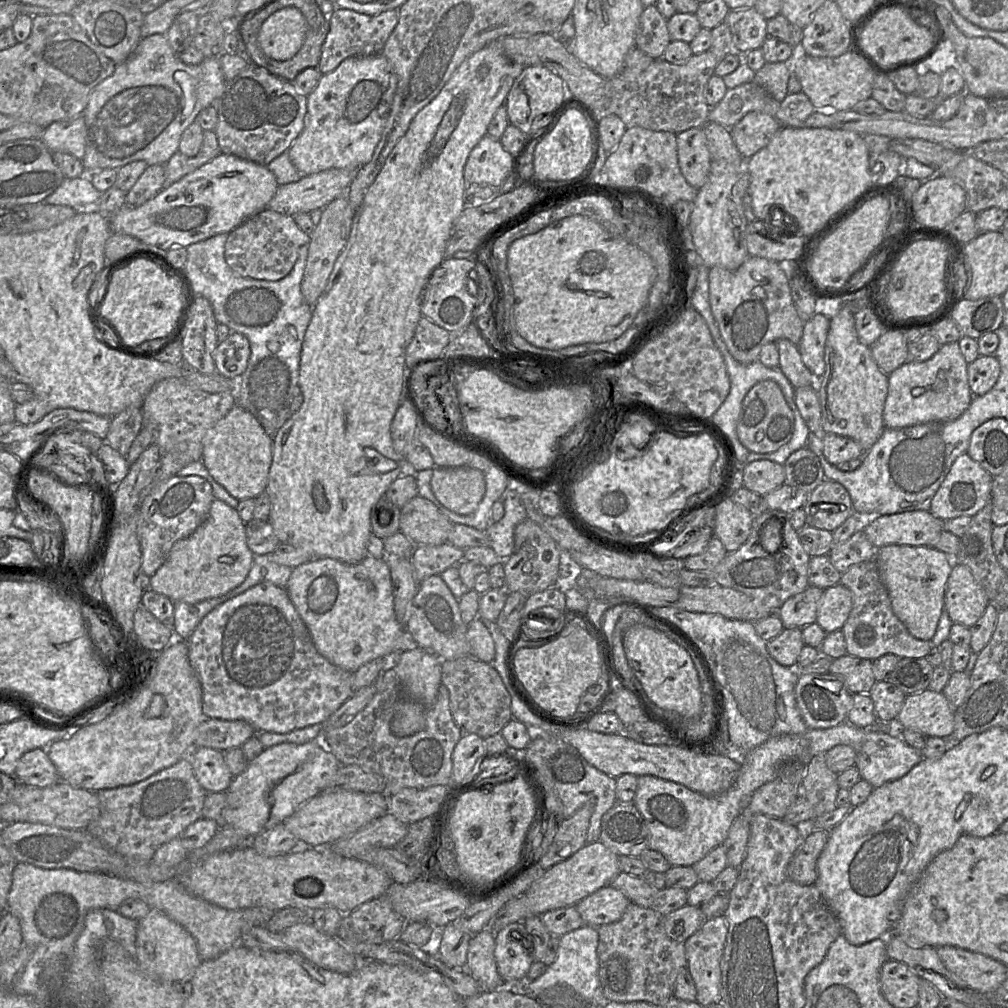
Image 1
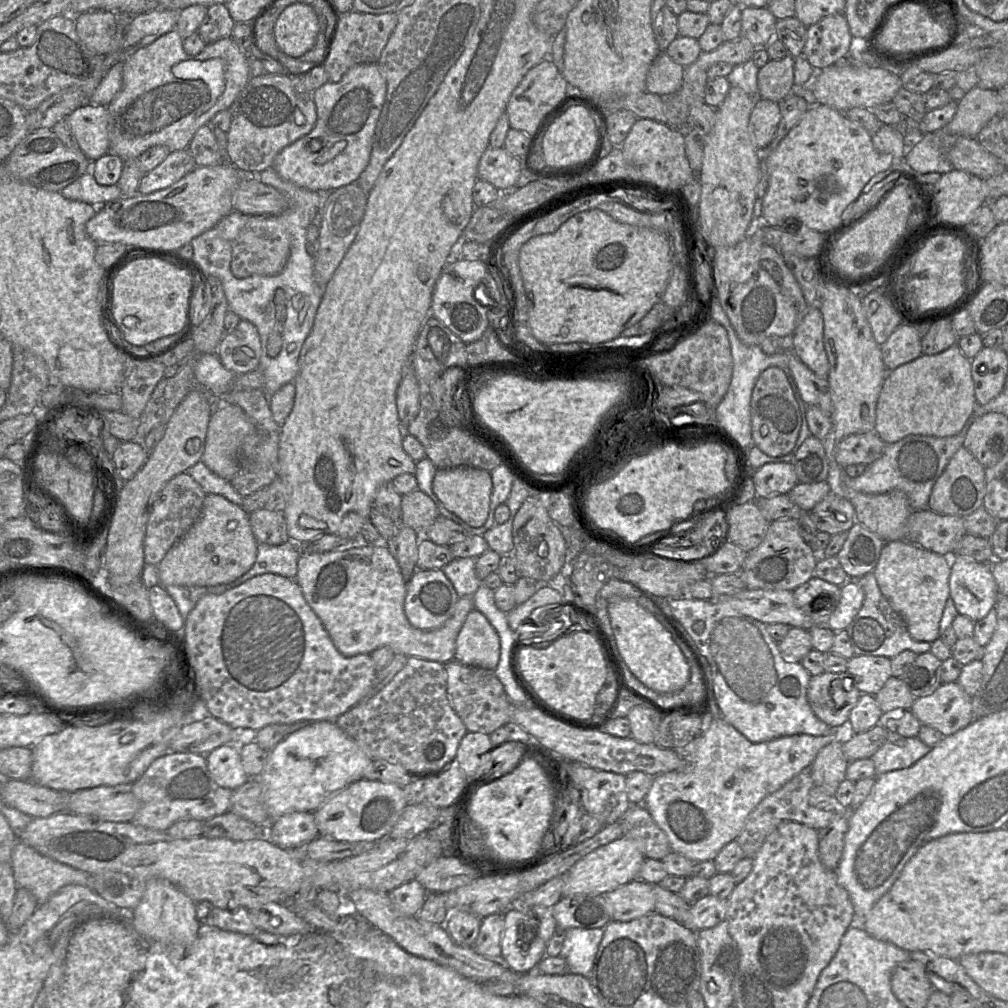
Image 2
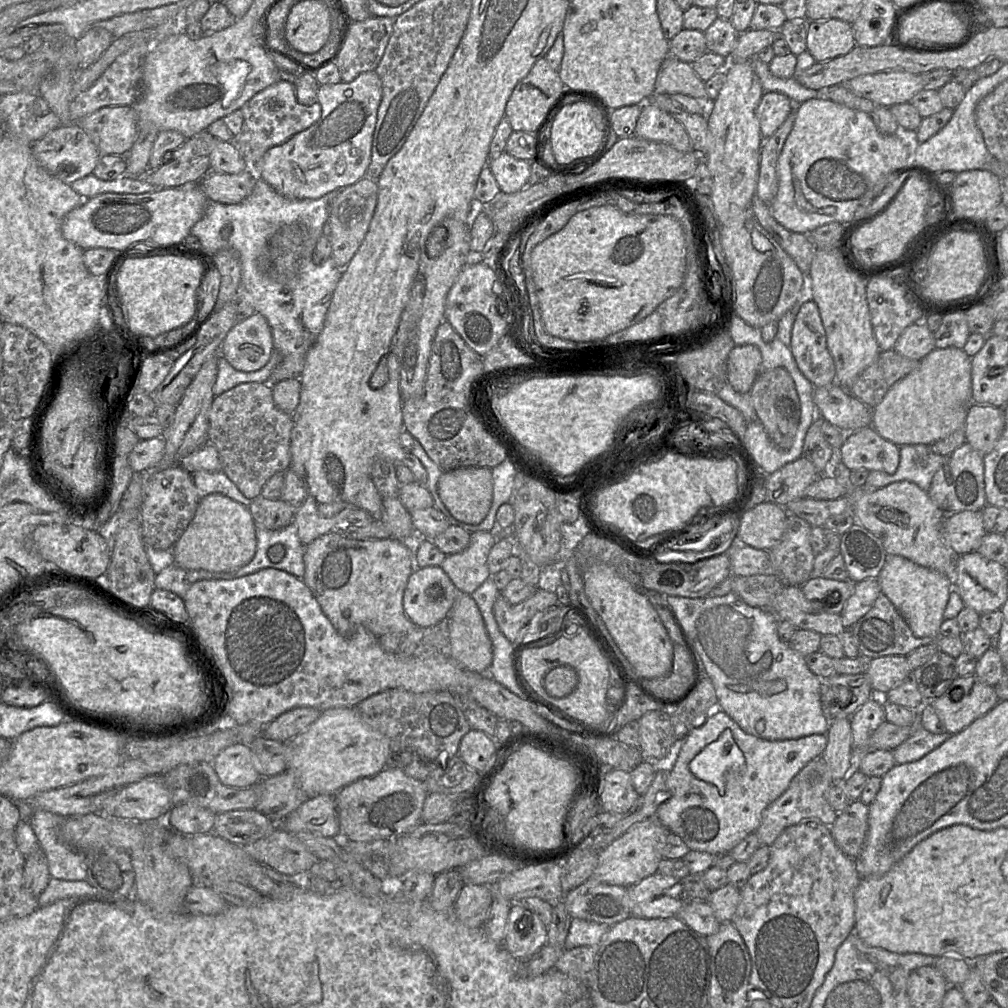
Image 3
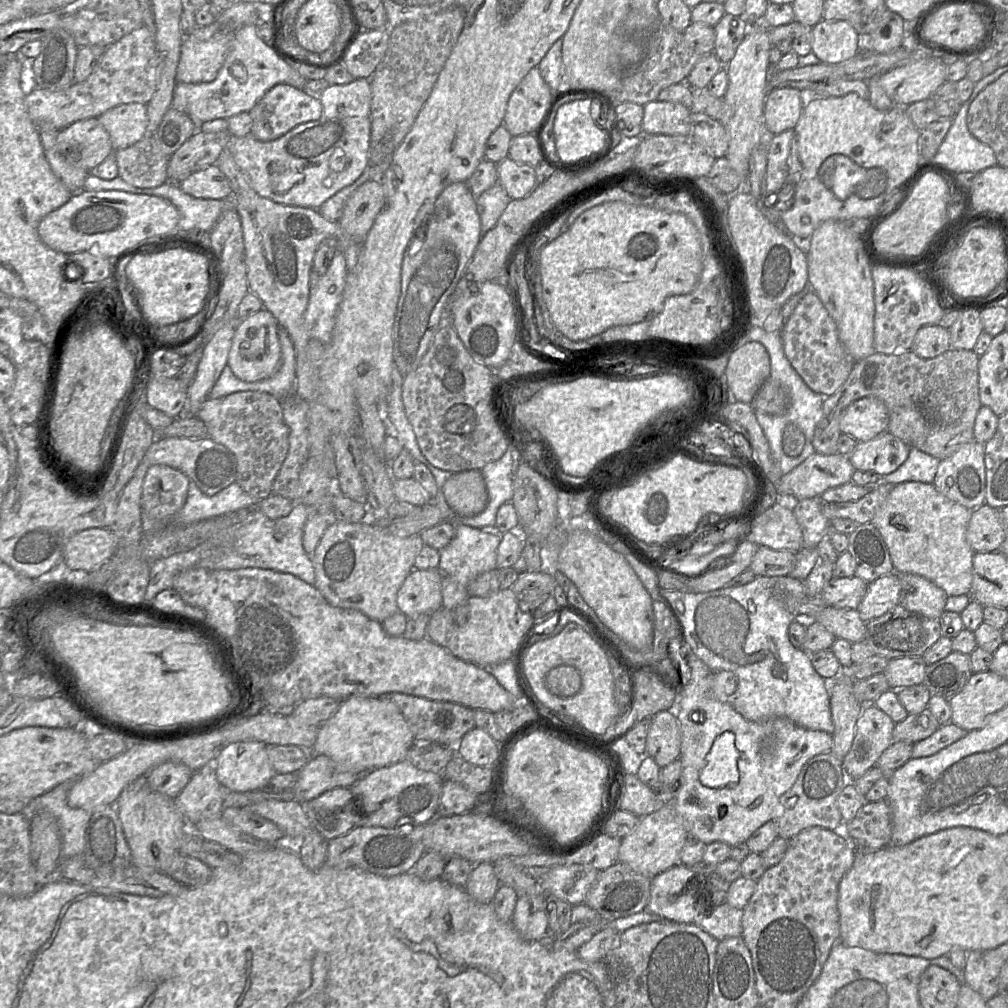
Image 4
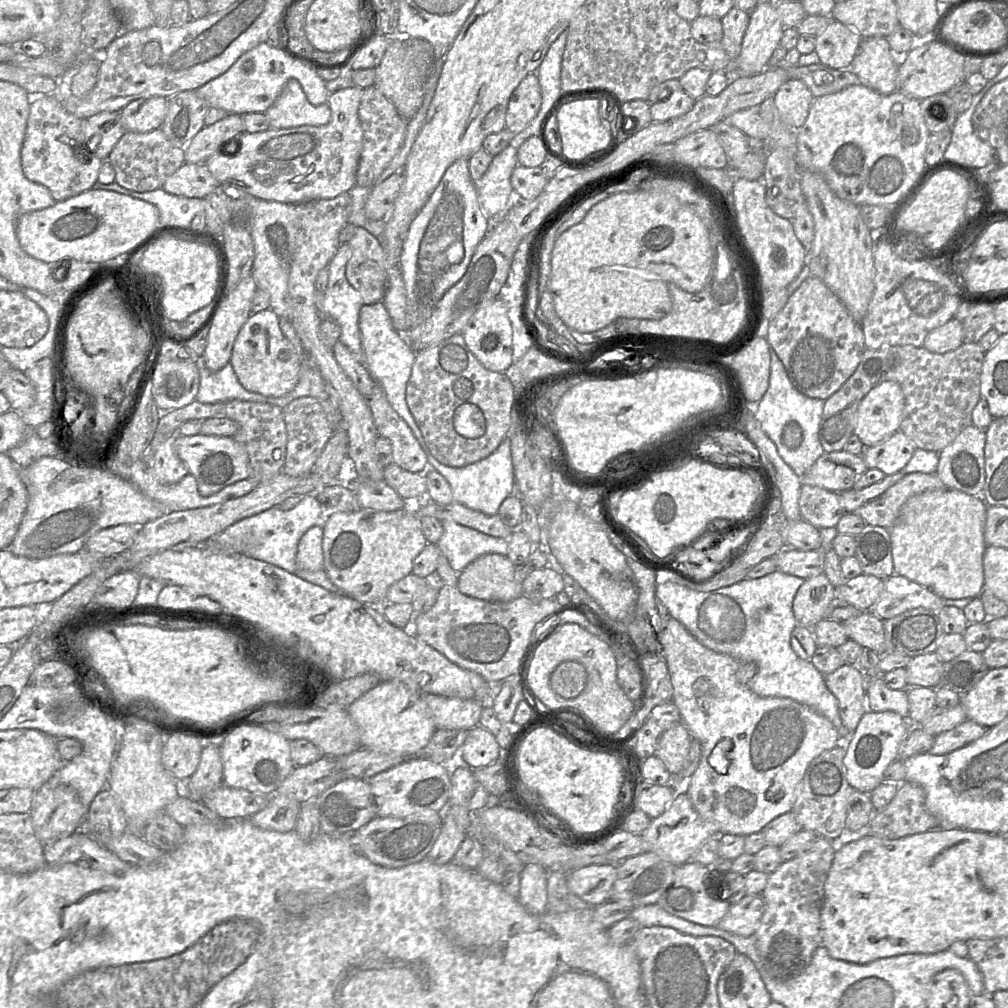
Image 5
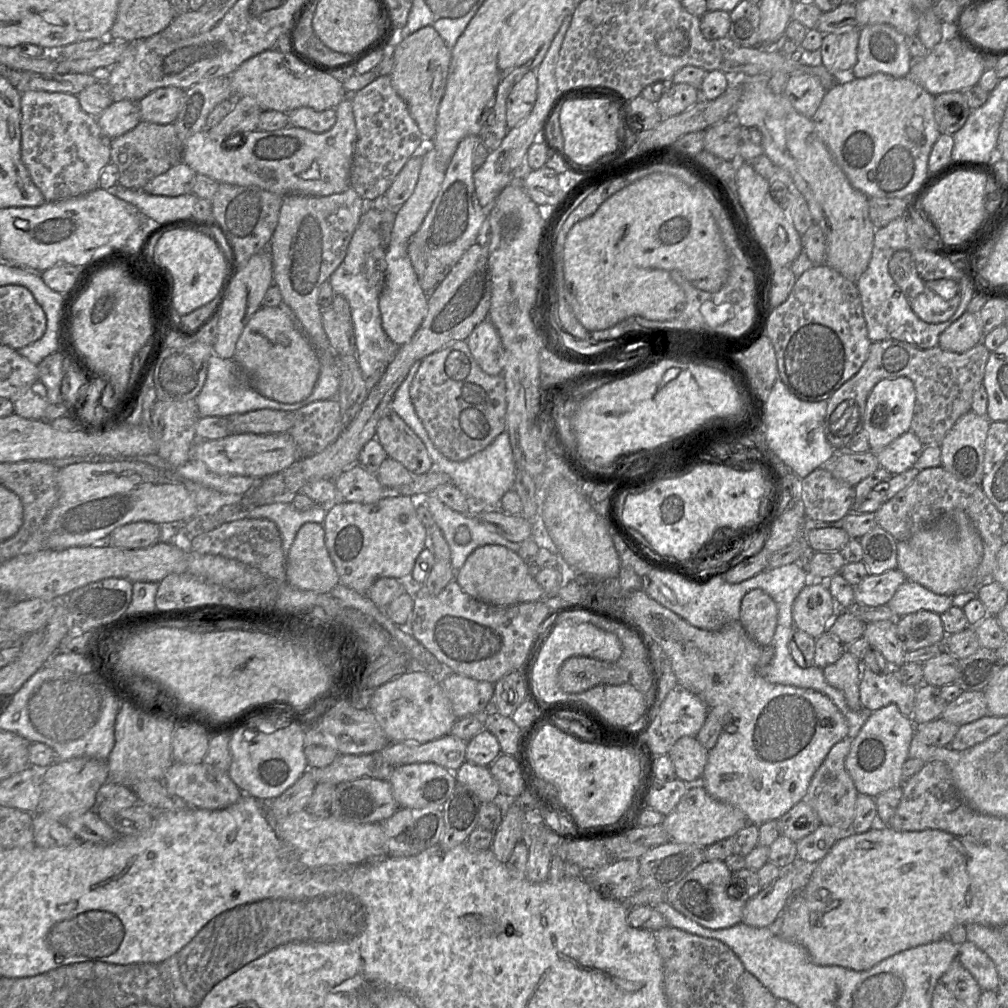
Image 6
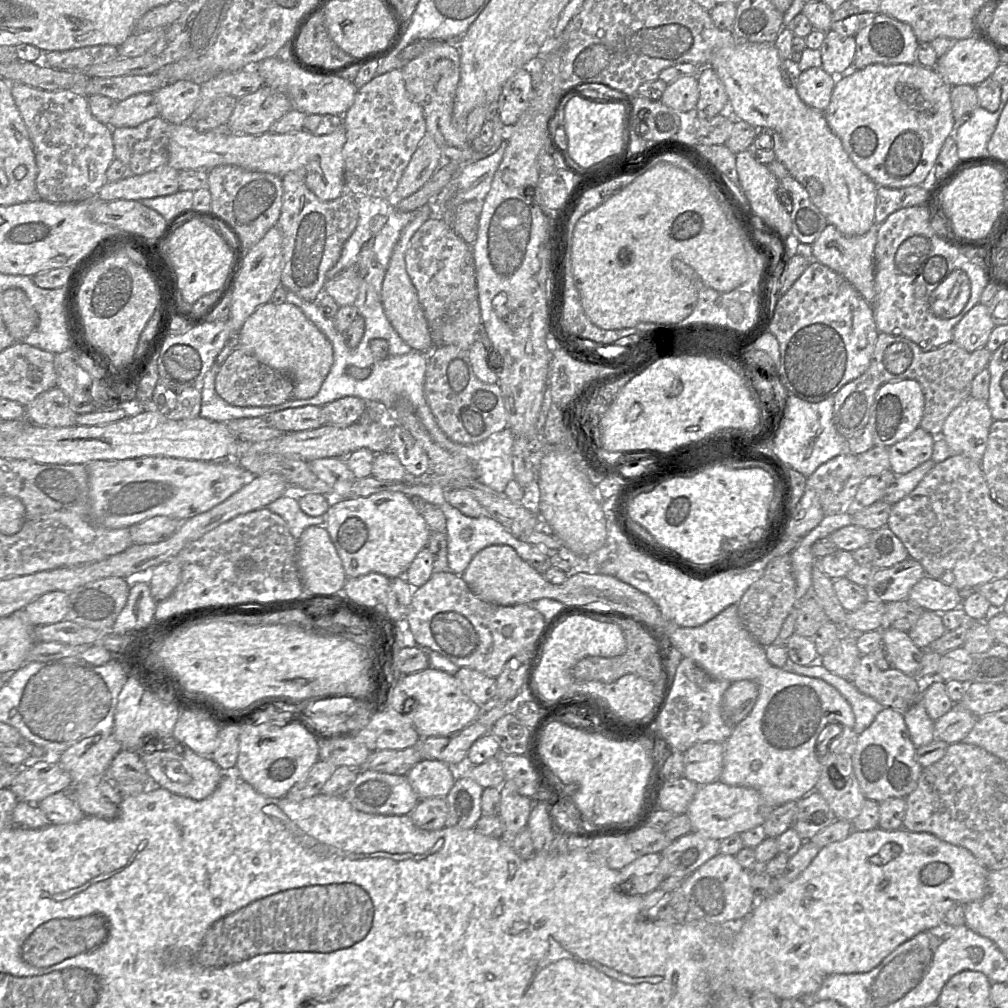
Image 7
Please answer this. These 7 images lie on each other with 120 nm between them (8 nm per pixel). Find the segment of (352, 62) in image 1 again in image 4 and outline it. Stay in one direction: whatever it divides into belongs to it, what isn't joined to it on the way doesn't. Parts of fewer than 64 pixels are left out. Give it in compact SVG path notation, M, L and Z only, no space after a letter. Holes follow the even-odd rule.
M356 79L351 83L344 85L330 85L320 94L319 98L316 99L319 99L323 106L323 112L320 119L298 125L276 140L263 142L255 139L251 135L238 138L232 137L227 147L227 150L231 153L239 168L247 176L252 188L261 197L269 199L281 205L318 209L326 200L331 198L337 192L354 183L362 175L366 167L369 165L372 102L372 89L370 79Z

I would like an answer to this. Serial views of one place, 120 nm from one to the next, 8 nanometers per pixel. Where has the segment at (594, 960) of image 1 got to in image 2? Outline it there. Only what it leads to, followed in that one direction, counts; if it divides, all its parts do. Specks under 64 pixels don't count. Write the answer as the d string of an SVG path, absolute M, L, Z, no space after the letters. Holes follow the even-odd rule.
M571 928L566 931L559 955L566 961L569 972L589 977L603 934L603 928Z

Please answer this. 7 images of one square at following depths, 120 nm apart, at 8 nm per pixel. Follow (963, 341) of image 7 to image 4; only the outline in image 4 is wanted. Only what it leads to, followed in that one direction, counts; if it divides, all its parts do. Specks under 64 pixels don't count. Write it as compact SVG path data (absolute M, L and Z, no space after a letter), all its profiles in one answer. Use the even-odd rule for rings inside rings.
M939 325L920 328L913 340L910 351L922 359L929 359L951 349L948 329Z

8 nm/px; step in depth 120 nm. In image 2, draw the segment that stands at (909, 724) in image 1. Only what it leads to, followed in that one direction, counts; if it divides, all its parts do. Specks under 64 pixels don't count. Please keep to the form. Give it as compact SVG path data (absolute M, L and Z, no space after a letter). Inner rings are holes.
M956 682L941 684L932 694L915 698L910 708L922 725L950 736L974 720L972 697Z

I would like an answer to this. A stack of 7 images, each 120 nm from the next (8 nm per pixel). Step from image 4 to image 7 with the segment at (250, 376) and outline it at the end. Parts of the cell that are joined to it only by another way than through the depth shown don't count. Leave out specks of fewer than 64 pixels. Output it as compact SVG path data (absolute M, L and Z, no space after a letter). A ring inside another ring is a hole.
M265 303L246 319L237 333L237 346L252 353L269 367L289 374L294 382L293 399L314 397L333 364L333 348L328 338L304 312L292 303Z

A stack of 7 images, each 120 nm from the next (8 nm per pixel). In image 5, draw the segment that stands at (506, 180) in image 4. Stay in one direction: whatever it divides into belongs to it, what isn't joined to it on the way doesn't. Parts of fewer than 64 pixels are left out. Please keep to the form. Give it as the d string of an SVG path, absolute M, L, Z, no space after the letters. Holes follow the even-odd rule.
M518 165L511 175L511 185L516 200L531 201L537 198L549 179L540 167L528 168Z

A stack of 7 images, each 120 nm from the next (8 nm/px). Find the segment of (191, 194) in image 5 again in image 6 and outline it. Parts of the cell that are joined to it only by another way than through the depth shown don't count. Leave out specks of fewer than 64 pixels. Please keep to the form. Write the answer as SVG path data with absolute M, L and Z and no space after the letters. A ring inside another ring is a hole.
M181 161L151 179L141 189L148 194L170 197L192 193L195 175L196 172Z

